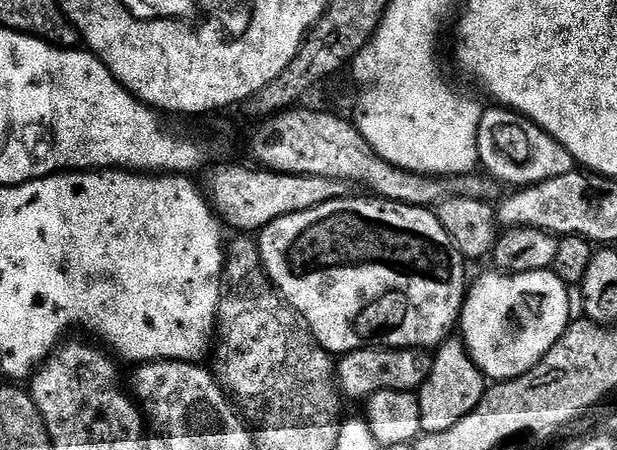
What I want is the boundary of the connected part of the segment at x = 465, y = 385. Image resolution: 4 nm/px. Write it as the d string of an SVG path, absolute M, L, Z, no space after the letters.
M449 338L435 349L432 369L427 369L418 389L420 396L420 432L424 434L440 434L442 430L450 430L454 422L458 422L466 414L478 406L478 402L486 391L485 379L479 369L472 363L467 349L456 339Z

